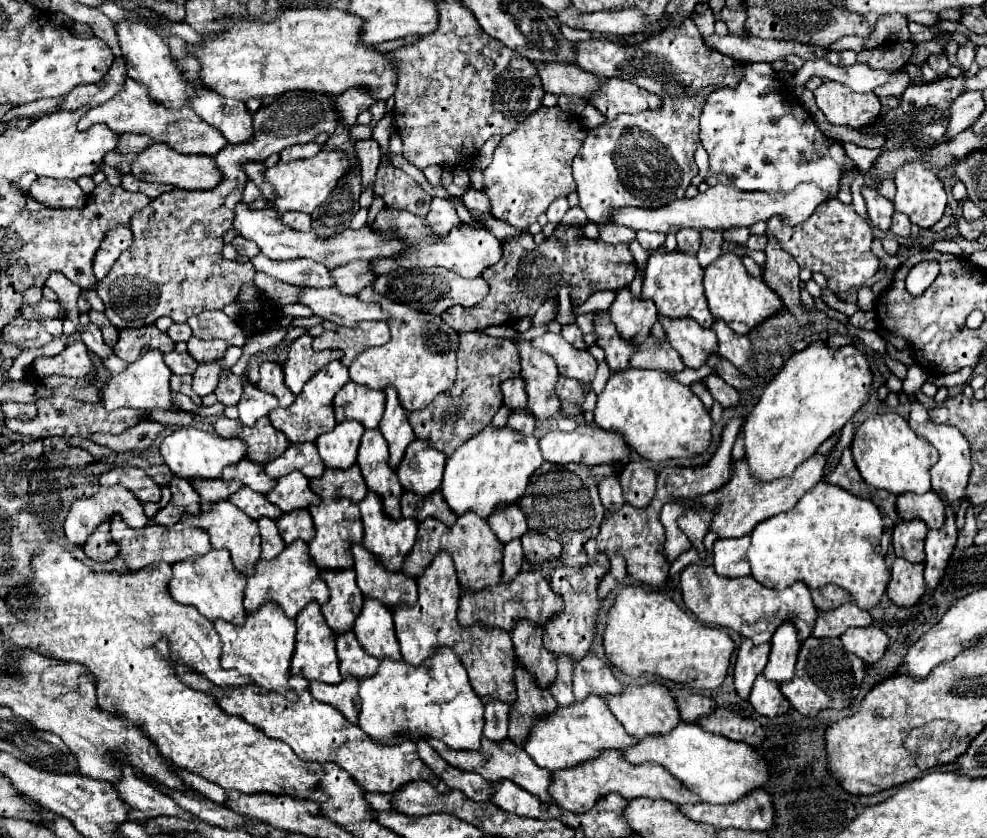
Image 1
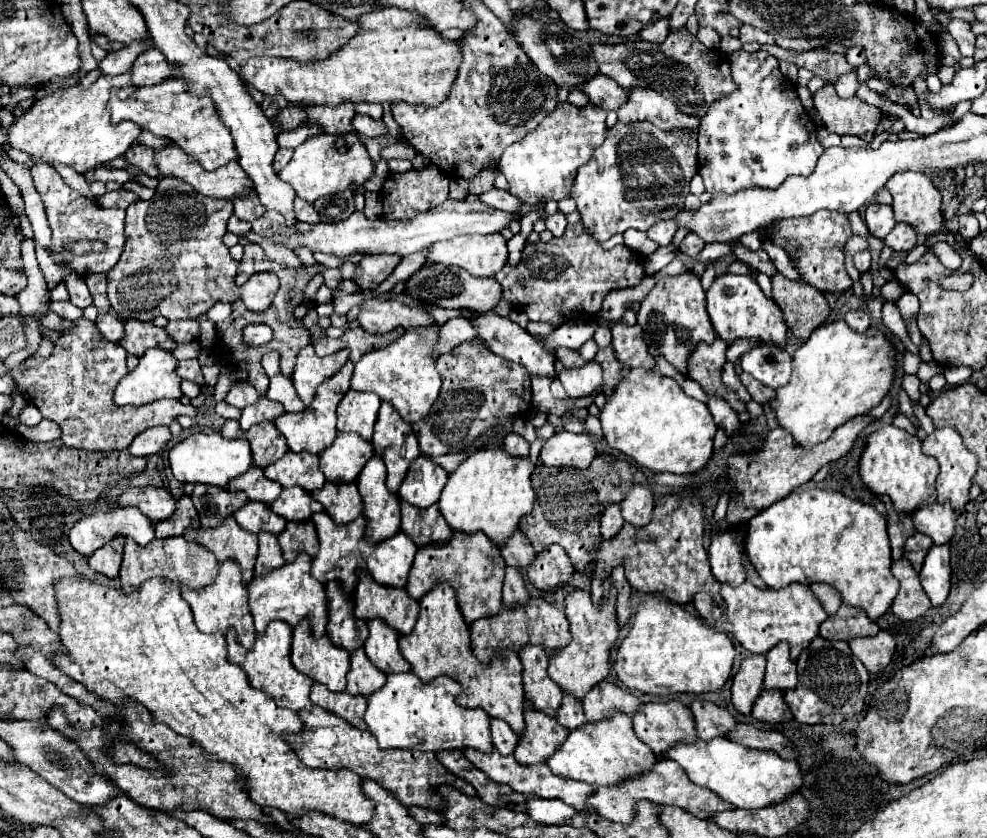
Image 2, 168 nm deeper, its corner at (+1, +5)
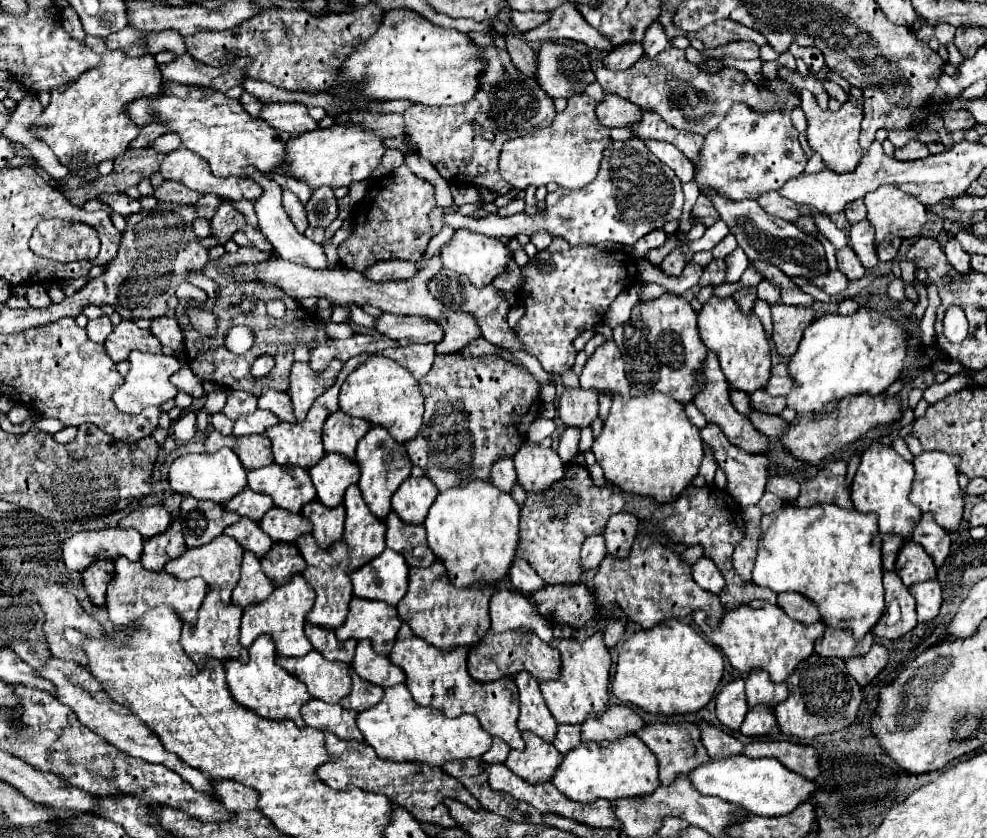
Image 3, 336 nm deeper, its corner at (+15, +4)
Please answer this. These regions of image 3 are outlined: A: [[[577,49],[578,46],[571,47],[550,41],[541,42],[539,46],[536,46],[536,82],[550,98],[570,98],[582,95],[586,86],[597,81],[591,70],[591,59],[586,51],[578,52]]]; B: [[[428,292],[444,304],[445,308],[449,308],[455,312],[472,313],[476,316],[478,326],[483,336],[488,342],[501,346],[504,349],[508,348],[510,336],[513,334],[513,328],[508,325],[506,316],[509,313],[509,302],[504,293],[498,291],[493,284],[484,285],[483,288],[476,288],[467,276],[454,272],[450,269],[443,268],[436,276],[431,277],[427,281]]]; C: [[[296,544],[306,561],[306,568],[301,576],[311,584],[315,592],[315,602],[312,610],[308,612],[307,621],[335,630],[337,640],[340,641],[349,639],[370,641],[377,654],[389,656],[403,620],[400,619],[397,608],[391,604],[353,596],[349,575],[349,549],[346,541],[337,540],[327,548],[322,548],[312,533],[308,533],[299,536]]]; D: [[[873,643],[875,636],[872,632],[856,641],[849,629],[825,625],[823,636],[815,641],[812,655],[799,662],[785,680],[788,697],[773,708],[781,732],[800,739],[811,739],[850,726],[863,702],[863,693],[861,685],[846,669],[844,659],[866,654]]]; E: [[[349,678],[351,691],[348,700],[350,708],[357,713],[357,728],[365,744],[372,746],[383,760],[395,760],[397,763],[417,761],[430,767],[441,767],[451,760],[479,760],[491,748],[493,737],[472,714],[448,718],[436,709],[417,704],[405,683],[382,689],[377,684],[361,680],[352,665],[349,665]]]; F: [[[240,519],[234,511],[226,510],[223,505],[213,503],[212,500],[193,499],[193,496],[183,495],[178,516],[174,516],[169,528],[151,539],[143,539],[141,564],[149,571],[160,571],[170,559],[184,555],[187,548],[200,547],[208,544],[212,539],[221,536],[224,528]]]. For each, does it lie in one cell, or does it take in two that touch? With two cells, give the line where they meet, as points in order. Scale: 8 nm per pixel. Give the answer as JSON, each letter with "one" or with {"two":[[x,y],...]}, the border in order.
{"A":"one","B":"one","C":{"two":[[353,596],[349,600],[348,611],[343,621],[334,629]]},"D":{"two":[[813,653],[824,656],[837,656],[843,659]]},"E":{"two":[[383,689],[378,701],[357,713]]},"F":{"two":[[178,516],[183,540],[187,547]]}}

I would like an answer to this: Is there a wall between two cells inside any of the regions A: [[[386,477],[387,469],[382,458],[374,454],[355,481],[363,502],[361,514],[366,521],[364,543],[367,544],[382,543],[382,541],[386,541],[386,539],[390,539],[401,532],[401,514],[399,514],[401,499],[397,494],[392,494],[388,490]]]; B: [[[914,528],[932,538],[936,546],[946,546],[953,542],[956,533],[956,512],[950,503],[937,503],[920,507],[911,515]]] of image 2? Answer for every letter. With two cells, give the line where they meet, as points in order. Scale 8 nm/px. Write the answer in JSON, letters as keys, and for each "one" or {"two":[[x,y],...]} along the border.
{"A":"one","B":"one"}

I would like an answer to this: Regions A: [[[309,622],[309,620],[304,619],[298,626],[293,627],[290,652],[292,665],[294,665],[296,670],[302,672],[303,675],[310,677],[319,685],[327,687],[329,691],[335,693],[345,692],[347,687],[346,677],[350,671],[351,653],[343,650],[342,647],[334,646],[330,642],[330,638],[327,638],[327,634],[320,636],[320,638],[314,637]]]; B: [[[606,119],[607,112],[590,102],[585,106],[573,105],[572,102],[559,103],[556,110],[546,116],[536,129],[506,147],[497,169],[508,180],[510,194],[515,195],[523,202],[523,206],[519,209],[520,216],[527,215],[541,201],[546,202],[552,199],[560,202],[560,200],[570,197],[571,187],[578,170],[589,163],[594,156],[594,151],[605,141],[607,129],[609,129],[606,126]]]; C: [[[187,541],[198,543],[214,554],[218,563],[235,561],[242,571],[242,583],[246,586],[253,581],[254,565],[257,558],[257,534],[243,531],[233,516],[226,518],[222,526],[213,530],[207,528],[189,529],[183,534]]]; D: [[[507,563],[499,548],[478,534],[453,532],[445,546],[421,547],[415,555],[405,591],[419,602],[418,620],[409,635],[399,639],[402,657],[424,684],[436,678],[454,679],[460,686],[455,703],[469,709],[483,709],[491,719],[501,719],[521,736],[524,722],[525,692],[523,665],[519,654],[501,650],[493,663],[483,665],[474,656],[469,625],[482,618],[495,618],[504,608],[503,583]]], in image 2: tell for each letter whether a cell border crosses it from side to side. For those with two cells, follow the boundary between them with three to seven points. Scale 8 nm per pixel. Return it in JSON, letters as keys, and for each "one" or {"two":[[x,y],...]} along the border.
{"A":"one","B":"one","C":"one","D":{"two":[[419,602],[436,584],[444,581],[452,589],[459,613],[468,626]]}}

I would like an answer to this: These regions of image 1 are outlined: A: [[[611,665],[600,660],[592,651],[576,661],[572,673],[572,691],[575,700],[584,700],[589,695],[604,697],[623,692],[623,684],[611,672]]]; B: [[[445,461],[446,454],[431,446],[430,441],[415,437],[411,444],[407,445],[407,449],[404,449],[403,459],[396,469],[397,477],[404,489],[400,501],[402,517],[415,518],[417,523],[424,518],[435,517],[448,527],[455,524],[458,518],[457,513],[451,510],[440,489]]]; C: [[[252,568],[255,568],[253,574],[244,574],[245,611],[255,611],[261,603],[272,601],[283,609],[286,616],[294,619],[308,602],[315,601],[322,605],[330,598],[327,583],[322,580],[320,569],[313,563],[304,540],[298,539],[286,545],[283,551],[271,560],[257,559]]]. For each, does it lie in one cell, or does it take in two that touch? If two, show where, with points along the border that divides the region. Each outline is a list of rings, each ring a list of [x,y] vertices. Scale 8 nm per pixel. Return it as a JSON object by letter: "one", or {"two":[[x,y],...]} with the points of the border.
{"A":"one","B":{"two":[[439,489],[426,494],[420,494],[407,489],[404,490]]},"C":"one"}

